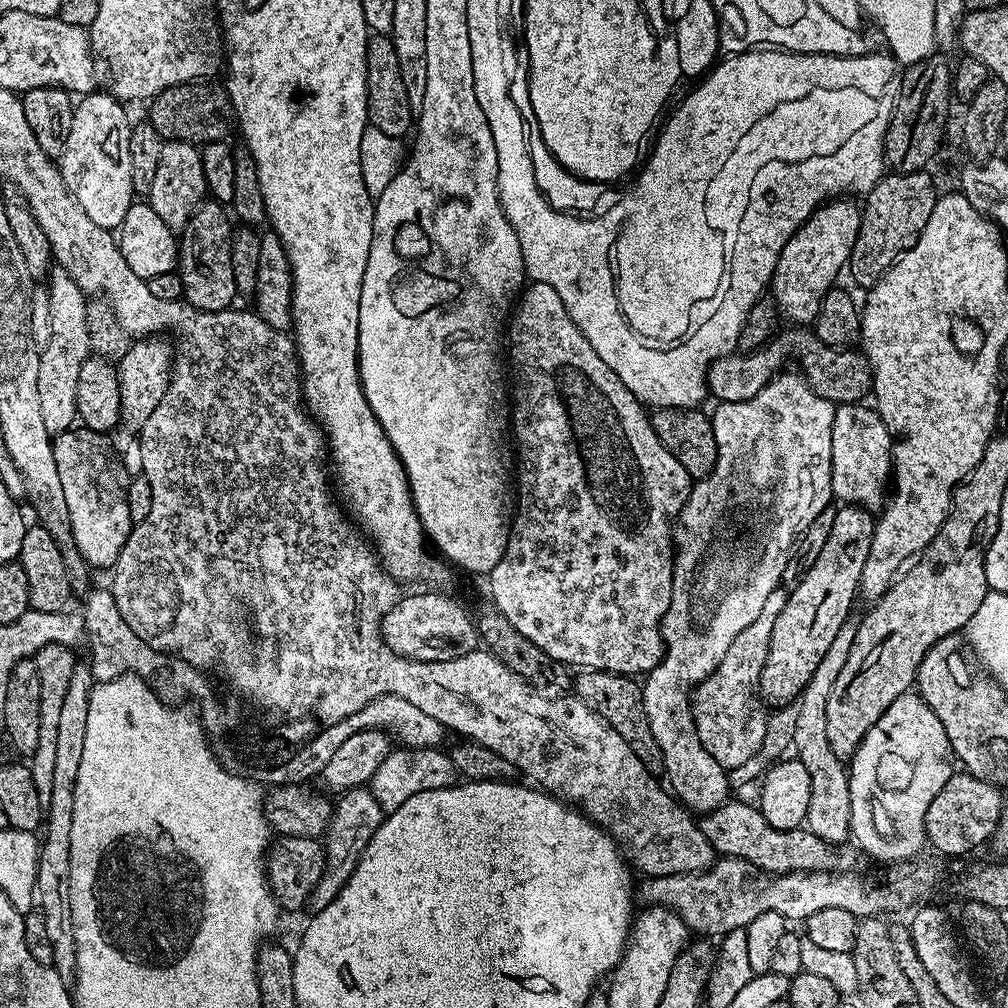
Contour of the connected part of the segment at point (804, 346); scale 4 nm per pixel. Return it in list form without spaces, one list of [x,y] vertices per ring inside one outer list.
[[[788,326],[788,329],[781,331],[779,335],[765,344],[764,347],[756,349],[753,352],[735,351],[730,356],[718,358],[708,368],[708,386],[707,391],[712,392],[717,397],[719,403],[729,404],[730,402],[746,402],[750,398],[754,398],[758,394],[758,390],[762,390],[768,383],[781,372],[785,371],[787,360],[792,360],[796,356],[799,371],[805,380],[815,392],[822,398],[831,400],[833,404],[839,406],[841,404],[854,404],[865,399],[872,391],[872,365],[869,363],[867,355],[863,351],[857,350],[841,350],[832,348],[826,342],[822,342],[816,336],[815,331],[809,330],[804,326]]]

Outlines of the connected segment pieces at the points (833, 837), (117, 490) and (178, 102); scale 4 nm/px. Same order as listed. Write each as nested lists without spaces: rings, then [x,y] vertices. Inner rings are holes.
[[[849,618],[838,630],[834,642],[830,642],[830,650],[826,650],[826,658],[818,662],[818,670],[810,678],[810,682],[801,690],[796,708],[796,721],[792,724],[792,744],[796,747],[795,759],[806,766],[810,774],[810,810],[806,827],[809,832],[818,834],[827,844],[843,845],[852,831],[852,811],[850,810],[850,782],[845,761],[834,750],[830,750],[830,738],[826,738],[826,702],[830,699],[830,690],[838,674],[842,674],[842,666],[846,666],[846,658],[850,658],[850,646],[854,646],[854,634],[857,621]]]
[[[76,426],[52,440],[54,466],[58,466],[58,478],[62,478],[62,494],[66,494],[72,537],[82,558],[93,569],[111,569],[115,565],[134,527],[121,461],[112,460],[111,454],[104,452],[108,439],[103,432]]]
[[[189,82],[162,90],[151,101],[150,123],[158,130],[160,139],[185,140],[188,144],[203,146],[215,140],[227,141],[228,131],[234,128],[232,100],[216,82]]]

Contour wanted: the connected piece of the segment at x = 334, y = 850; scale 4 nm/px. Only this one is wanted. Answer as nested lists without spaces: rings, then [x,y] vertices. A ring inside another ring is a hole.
[[[371,787],[349,788],[348,791],[339,793],[328,828],[322,837],[326,858],[324,873],[322,878],[318,878],[318,886],[314,886],[307,903],[313,913],[326,910],[326,906],[330,906],[330,902],[334,902],[334,898],[338,898],[338,894],[348,885],[350,874],[354,874],[354,866],[358,866],[370,838],[374,838],[385,815],[384,808],[378,798],[374,798]]]

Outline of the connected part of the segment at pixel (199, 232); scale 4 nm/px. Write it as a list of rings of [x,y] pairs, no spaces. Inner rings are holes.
[[[201,202],[179,237],[178,271],[184,287],[183,299],[197,312],[222,312],[225,308],[233,307],[232,299],[237,299],[234,266],[230,263],[233,231],[234,224],[225,205],[219,202]]]

